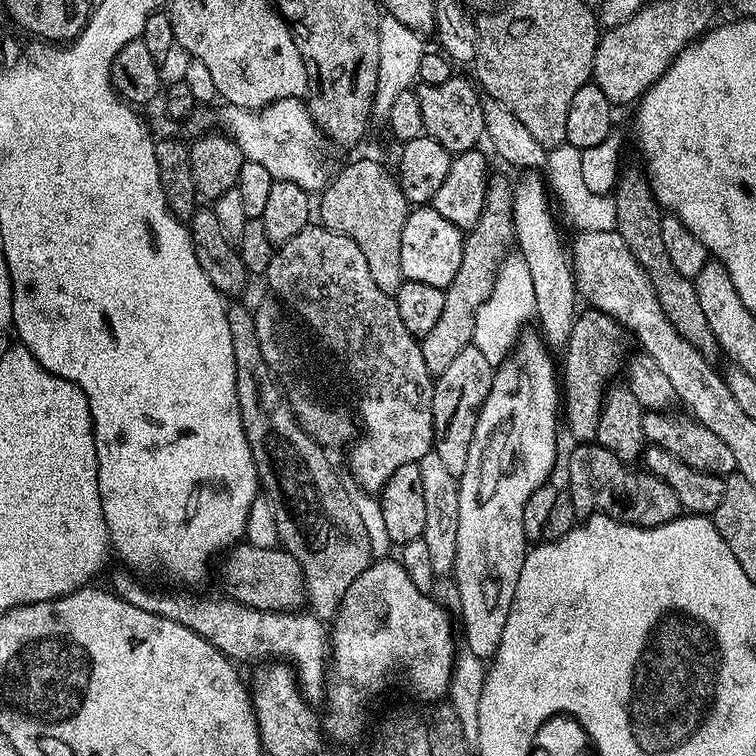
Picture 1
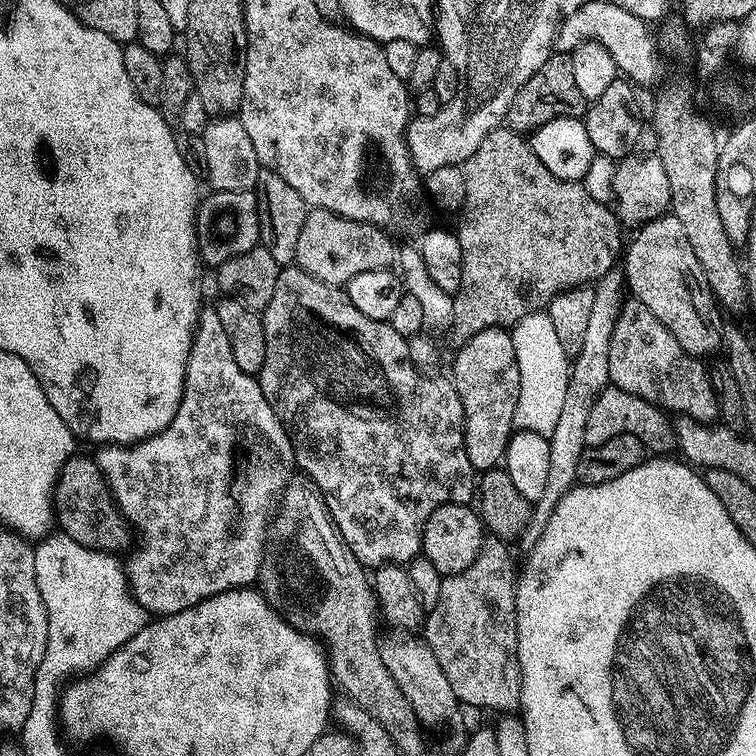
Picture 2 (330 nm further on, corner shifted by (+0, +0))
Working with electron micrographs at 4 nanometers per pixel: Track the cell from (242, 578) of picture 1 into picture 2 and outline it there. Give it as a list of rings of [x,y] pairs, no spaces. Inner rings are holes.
[[[73,454],[62,466],[54,493],[54,520],[63,535],[87,548],[120,554],[128,544],[130,524],[125,519],[100,467],[91,455]]]

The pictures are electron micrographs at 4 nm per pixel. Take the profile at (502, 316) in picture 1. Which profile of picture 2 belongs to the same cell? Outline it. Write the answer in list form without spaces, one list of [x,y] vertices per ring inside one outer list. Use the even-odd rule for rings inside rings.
[[[541,310],[522,318],[511,329],[511,334],[520,379],[514,425],[519,431],[549,437],[554,426],[558,426],[562,401],[566,398],[570,357],[566,354],[566,350],[562,350],[562,342],[558,342],[554,322],[550,322],[547,311]]]

